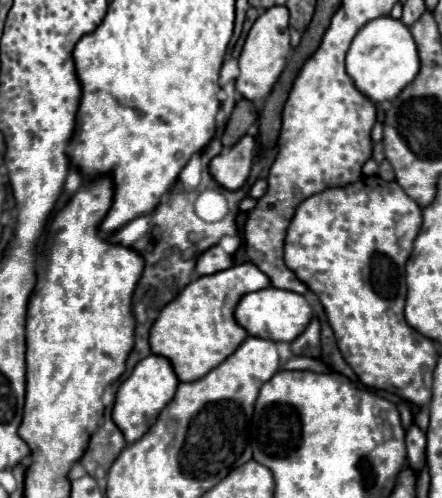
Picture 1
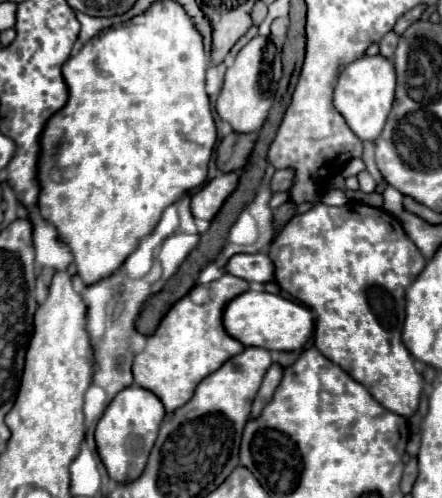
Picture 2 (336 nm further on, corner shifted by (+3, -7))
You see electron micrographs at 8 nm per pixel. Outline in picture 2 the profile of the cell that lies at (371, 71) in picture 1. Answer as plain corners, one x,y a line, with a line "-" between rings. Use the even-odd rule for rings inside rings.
375,54
375,56
361,56
355,62
351,62
339,76
339,82
335,86
335,108
341,112
341,116
347,120
349,128
361,138
361,140
375,140
381,134
381,128
385,126
385,120
391,112
393,100
395,100
395,66
389,58

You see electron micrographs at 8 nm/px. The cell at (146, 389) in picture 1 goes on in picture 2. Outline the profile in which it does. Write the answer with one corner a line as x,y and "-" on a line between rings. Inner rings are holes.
133,384
117,392
117,396
109,402
95,430
97,450
109,472
109,478
121,482
121,480
133,480
133,476
141,474
141,468
145,468
145,460
155,444
157,428
163,416
165,406
151,390

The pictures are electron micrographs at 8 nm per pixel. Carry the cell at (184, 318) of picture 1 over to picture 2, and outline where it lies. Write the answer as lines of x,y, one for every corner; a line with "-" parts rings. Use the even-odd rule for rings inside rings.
223,274
209,286
209,290
211,290
209,304
199,306
189,296
173,304
173,308
161,320
159,328
149,336
147,348
139,352
133,360
135,384
157,394
159,400
165,404
167,412
185,406
191,400
197,384
205,376
215,372
225,360
243,350
243,344
225,332
221,312
229,300
249,290
249,282
231,274

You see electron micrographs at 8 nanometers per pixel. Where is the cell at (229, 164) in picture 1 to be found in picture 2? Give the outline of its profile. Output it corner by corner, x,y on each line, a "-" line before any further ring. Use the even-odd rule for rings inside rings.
227,172
227,174
221,174
217,178
209,180
191,198
193,216
203,218
203,220
211,220
219,212
219,208
225,202
225,198
235,190
237,182
239,182
239,176
235,172

